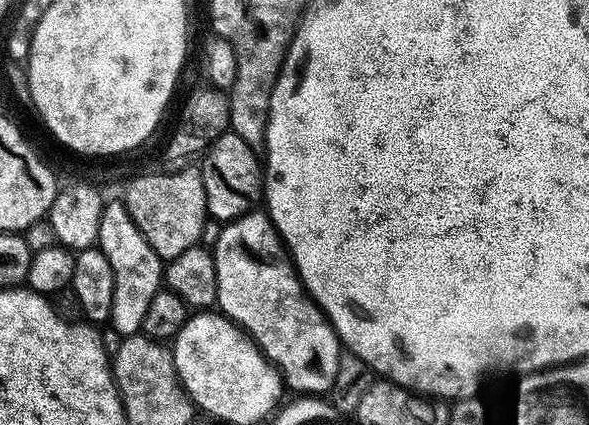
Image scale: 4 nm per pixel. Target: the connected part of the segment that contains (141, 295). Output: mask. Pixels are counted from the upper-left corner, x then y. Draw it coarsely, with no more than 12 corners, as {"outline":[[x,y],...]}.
{"outline":[[125,203],[102,209],[97,247],[112,265],[109,327],[142,331],[164,261]]}

